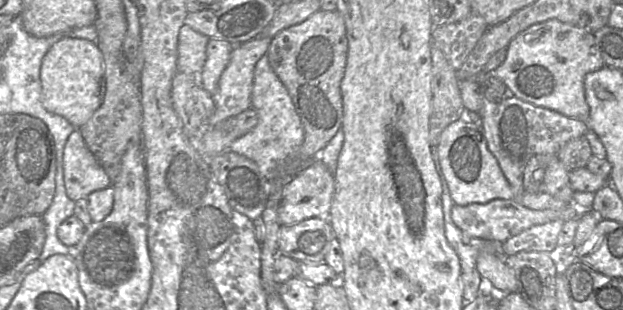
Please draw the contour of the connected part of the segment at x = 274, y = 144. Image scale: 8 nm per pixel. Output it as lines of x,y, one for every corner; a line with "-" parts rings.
267,54
259,59
254,69
251,107
257,112
258,123
245,138
235,141
230,151
254,161
262,175
271,181
280,164
303,143
304,129
287,89
269,64

